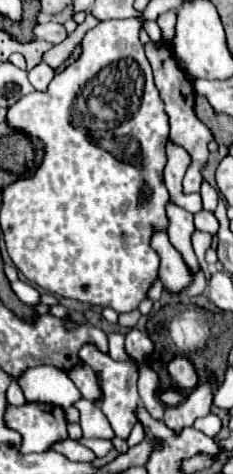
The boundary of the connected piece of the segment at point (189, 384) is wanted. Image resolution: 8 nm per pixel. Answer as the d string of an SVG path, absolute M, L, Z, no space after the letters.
M185 354L173 356L167 364L167 372L171 378L171 386L159 392L159 400L165 406L177 406L197 386L197 372L193 362Z

